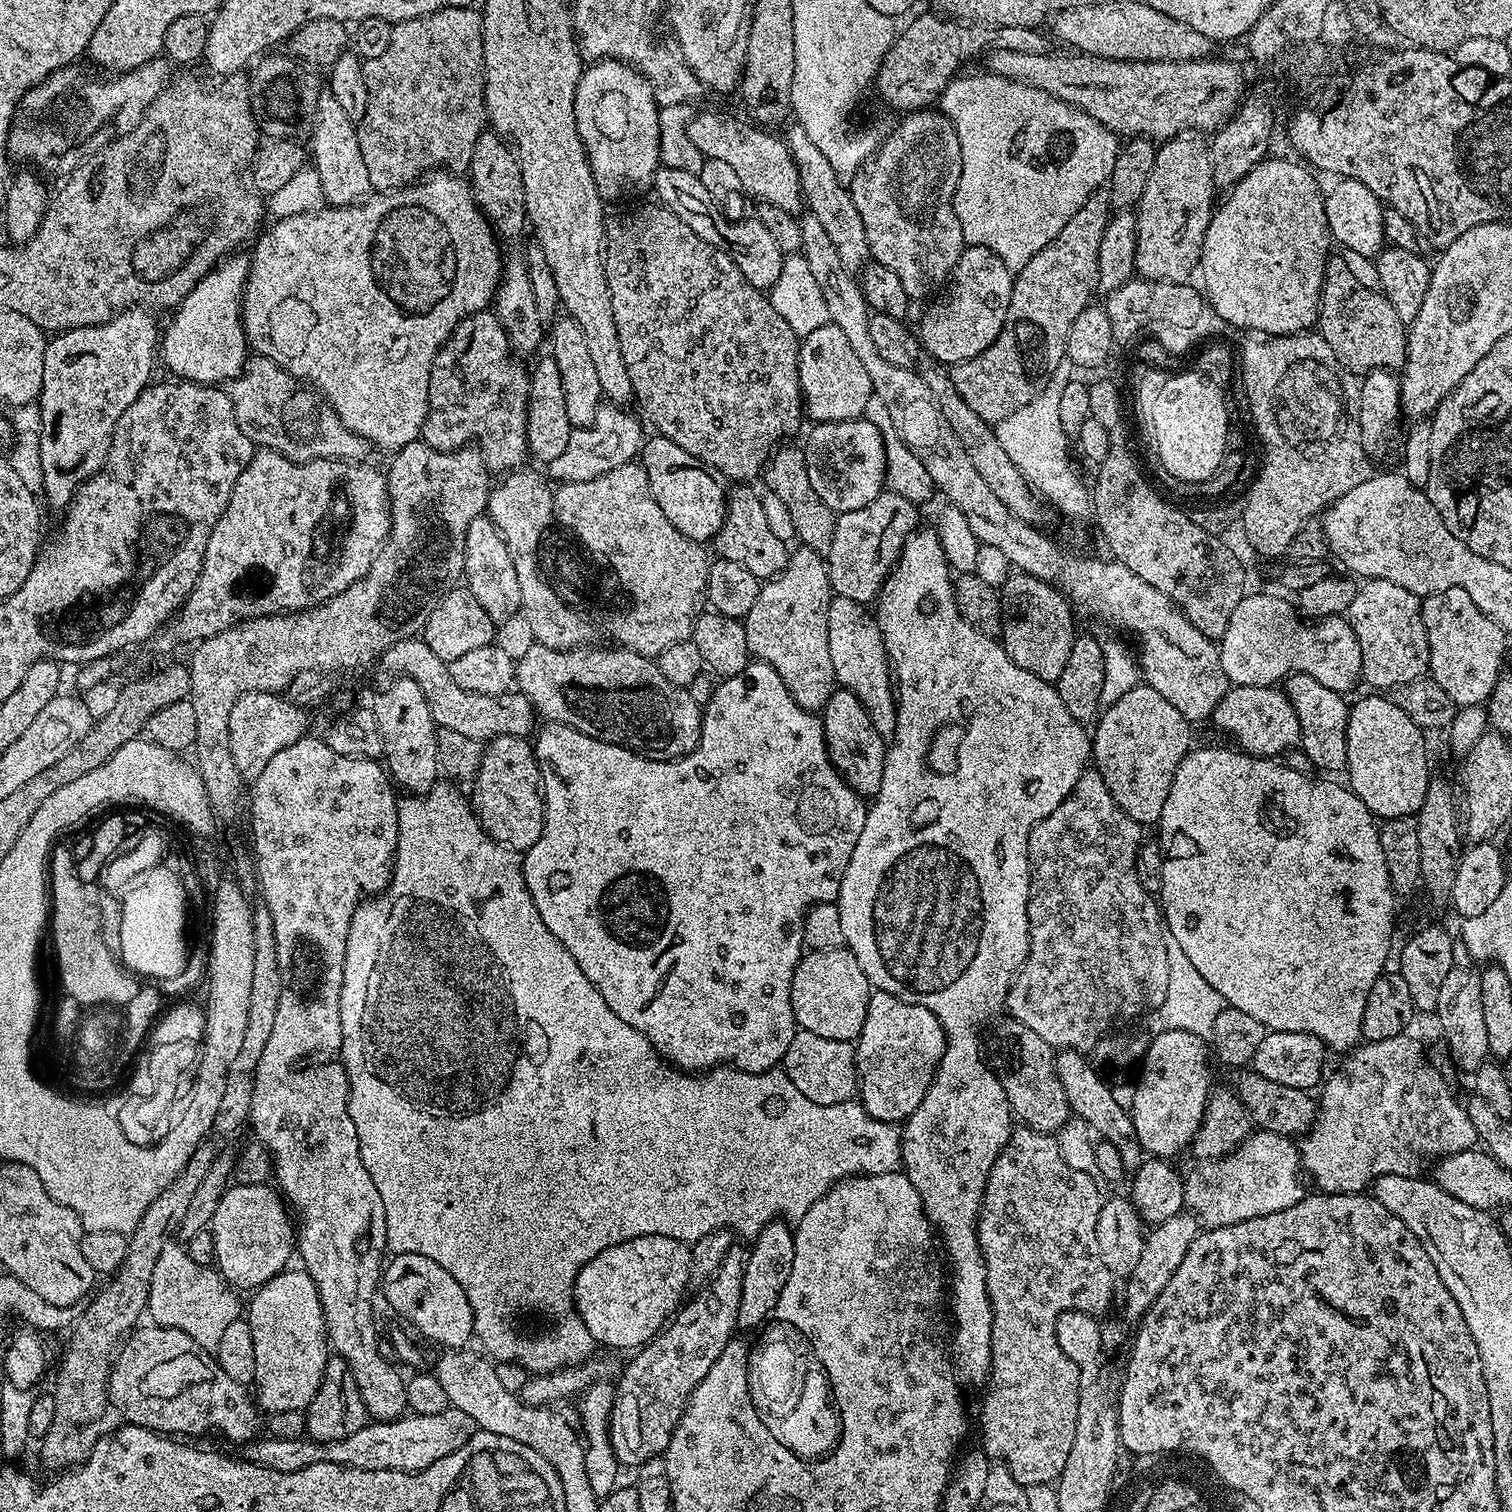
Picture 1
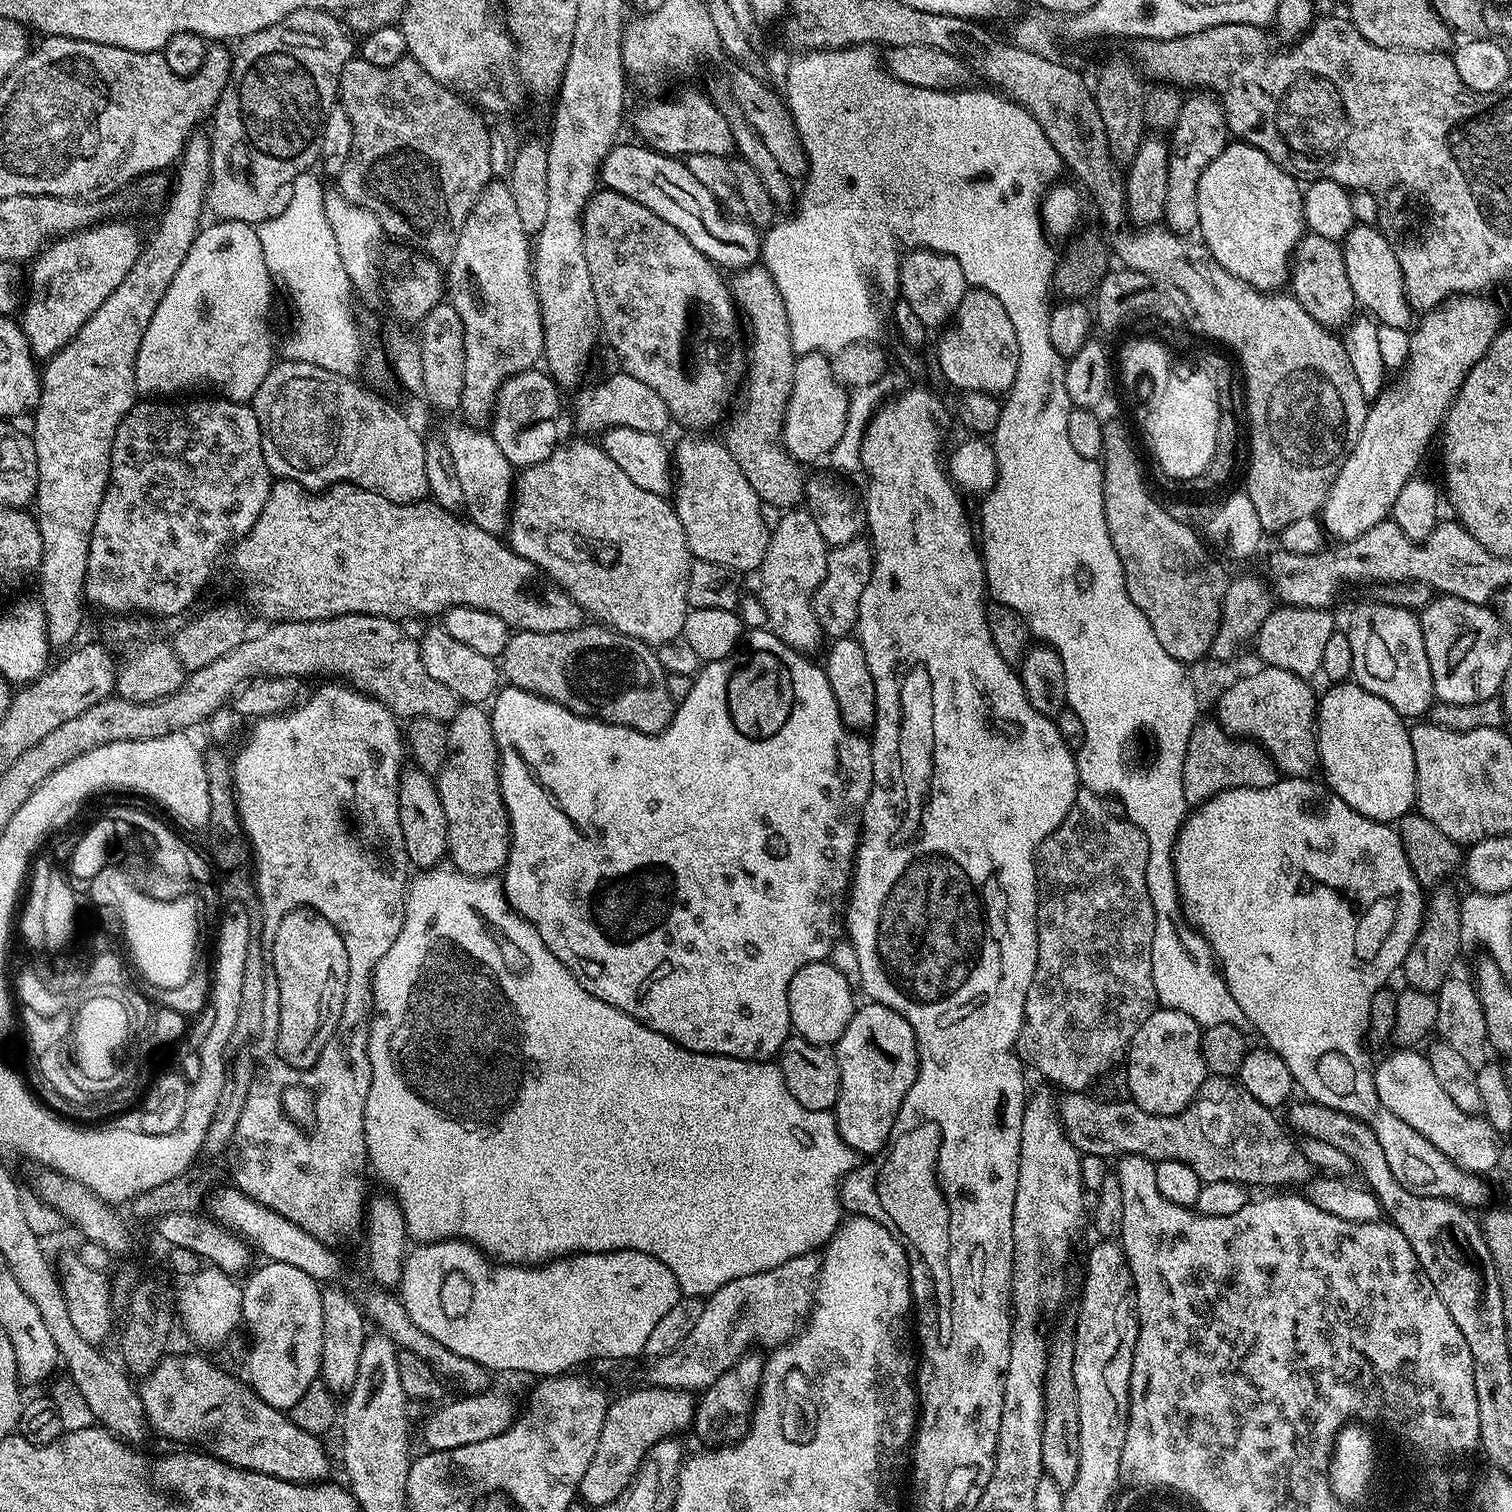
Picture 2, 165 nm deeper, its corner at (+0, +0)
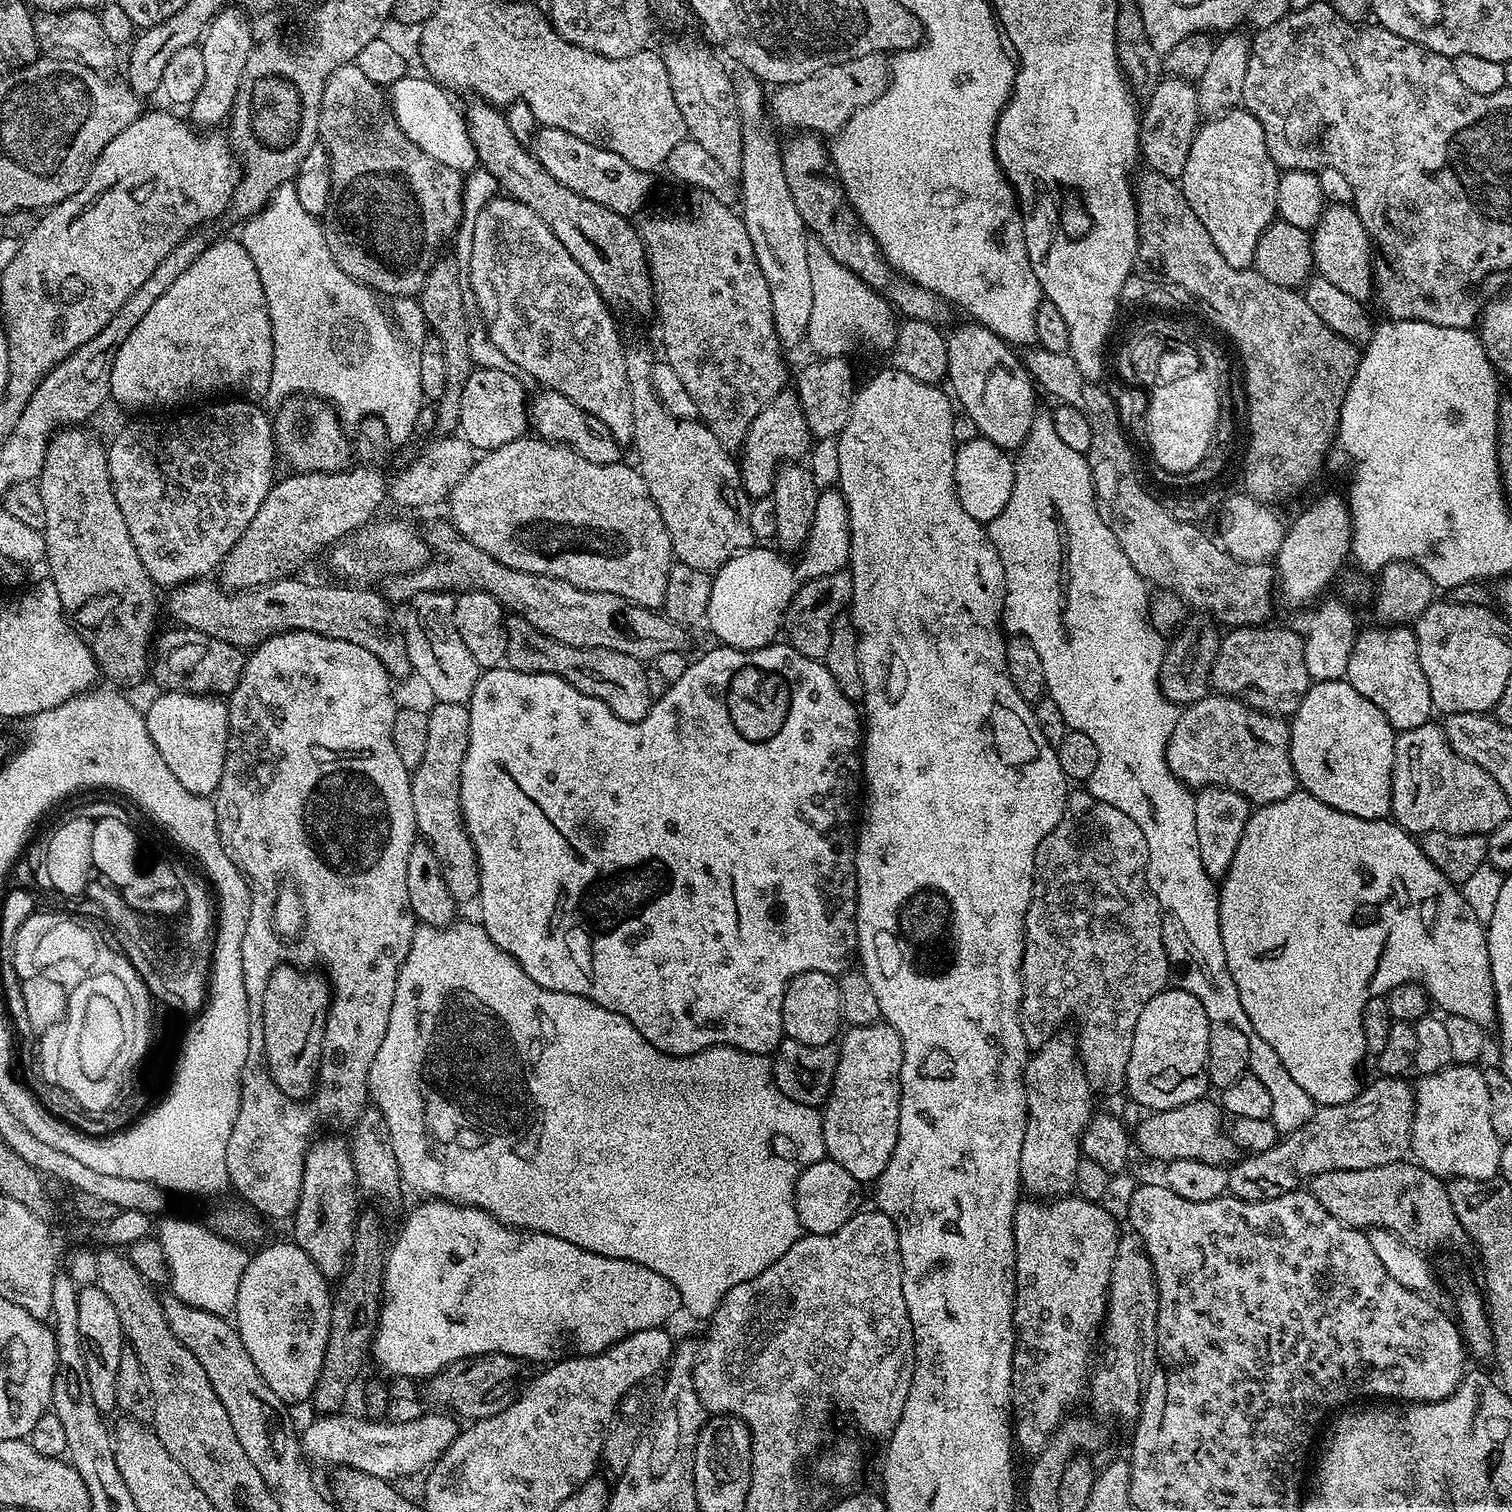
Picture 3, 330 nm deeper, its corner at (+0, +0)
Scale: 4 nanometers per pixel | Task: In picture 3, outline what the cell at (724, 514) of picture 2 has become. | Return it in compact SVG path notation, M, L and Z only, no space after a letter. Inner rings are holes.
M629 343L624 350L624 361L630 390L630 406L634 413L631 447L636 448L635 463L640 476L646 482L646 490L658 506L662 522L666 522L666 530L672 543L672 555L679 563L694 566L694 570L715 573L727 560L754 544L748 517L750 500L740 486L737 461L699 419L680 420L665 410L660 403L660 397L656 395L656 387L652 381L654 357L646 345Z

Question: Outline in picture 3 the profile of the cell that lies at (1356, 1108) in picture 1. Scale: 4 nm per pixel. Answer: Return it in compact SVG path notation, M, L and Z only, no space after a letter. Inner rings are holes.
M1452 1064L1451 1066L1444 1068L1441 1072L1430 1072L1419 1077L1420 1081L1415 1081L1414 1089L1415 1089L1415 1097L1416 1097L1416 1105L1413 1110L1413 1124L1412 1124L1412 1139L1411 1139L1411 1147L1410 1152L1414 1157L1415 1163L1421 1164L1426 1170L1430 1170L1435 1176L1441 1178L1474 1178L1475 1180L1495 1180L1497 1179L1498 1173L1500 1171L1500 1150L1502 1147L1502 1142L1498 1138L1498 1134L1494 1134L1494 1125L1490 1122L1490 1093L1486 1091L1486 1078L1484 1077L1483 1071L1476 1064Z

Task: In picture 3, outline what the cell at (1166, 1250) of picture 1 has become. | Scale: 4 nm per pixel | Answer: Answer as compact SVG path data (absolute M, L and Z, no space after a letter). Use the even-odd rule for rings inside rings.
M1380 1076L1365 1089L1363 1087L1348 1103L1317 1107L1310 1121L1303 1123L1298 1130L1287 1133L1270 1150L1245 1155L1233 1163L1228 1168L1228 1192L1242 1201L1270 1201L1271 1198L1295 1191L1300 1182L1305 1183L1328 1170L1372 1169L1374 1166L1401 1161L1411 1147L1413 1110L1416 1105L1415 1089L1408 1082L1405 1077Z

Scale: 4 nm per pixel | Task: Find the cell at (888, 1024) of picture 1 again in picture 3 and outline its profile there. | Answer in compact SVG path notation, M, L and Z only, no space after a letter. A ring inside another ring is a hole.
M877 1022L875 1024L867 1024L866 1026L858 1026L857 1028L849 1027L843 1033L842 1039L838 1044L840 1057L838 1058L838 1066L834 1074L834 1082L827 1100L822 1105L822 1138L824 1139L824 1151L827 1159L838 1162L838 1166L842 1166L842 1170L846 1174L850 1174L857 1182L874 1182L882 1174L882 1170L886 1170L886 1162L890 1162L890 1154L894 1154L894 1146L898 1142L898 1122L900 1121L900 1067L902 1066L902 1038L898 1038L898 1034L889 1024Z

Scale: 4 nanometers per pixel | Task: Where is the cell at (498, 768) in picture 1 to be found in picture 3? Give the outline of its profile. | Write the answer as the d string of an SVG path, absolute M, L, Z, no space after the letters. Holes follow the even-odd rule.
M433 703L433 708L427 709L428 713L428 732L426 737L426 755L422 757L422 762L418 762L418 766L411 769L412 778L412 797L414 798L414 818L416 819L416 831L422 837L423 843L429 844L434 850L434 854L440 859L442 866L442 878L446 878L446 886L450 890L450 894L454 897L457 905L464 906L477 899L480 895L480 860L476 857L476 848L472 844L472 839L468 836L468 827L464 825L464 815L460 809L460 779L462 778L462 762L466 758L466 746L470 742L470 714L467 707L462 704L441 704Z

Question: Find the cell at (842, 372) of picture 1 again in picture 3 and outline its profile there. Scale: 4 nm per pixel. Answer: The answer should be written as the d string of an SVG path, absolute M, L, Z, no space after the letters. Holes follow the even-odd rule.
M785 390L776 395L761 410L750 426L744 439L744 446L738 456L740 486L749 498L771 497L772 484L776 481L776 470L785 462L800 462L808 452L808 443L814 437L806 426L802 406L795 391Z

